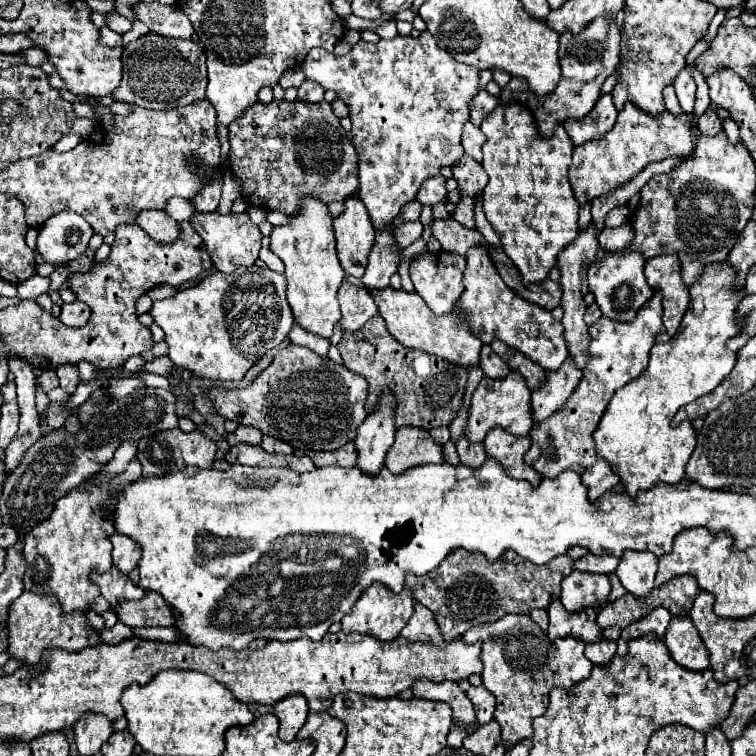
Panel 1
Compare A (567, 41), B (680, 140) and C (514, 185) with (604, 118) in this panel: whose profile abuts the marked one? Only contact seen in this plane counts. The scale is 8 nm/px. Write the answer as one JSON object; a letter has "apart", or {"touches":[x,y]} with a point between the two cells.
{"A":{"touches":[585,114]},"B":{"touches":[602,135]},"C":{"touches":[568,133]}}

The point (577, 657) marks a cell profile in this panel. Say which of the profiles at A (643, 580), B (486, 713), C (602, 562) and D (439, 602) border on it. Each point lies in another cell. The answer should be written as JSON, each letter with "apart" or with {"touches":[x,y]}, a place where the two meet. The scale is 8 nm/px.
{"A":"apart","B":{"touches":[493,695]},"C":"apart","D":{"touches":[496,620]}}

